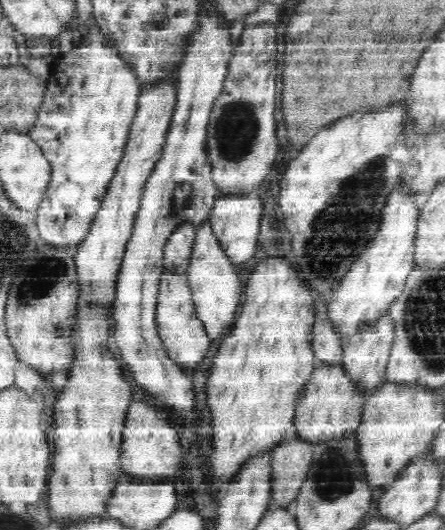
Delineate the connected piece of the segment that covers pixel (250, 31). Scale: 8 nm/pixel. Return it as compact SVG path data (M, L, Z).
M271 23L244 29L240 38L240 45L234 48L221 95L217 96L212 104L207 124L207 158L212 168L212 179L221 196L253 194L253 190L257 186L261 186L267 176L271 176L271 168L273 168L275 156L279 152L277 120L275 120L277 64L279 64L277 54L279 54L277 30Z

